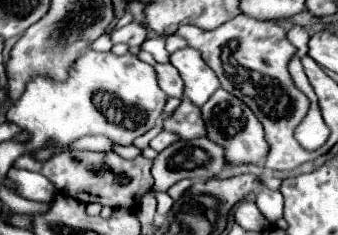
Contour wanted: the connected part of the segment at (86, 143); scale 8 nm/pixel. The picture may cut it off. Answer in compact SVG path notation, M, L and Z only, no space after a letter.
M92 136L92 138L82 138L78 142L74 142L70 148L86 148L86 150L98 150L98 152L112 152L114 142L108 140L106 136Z

